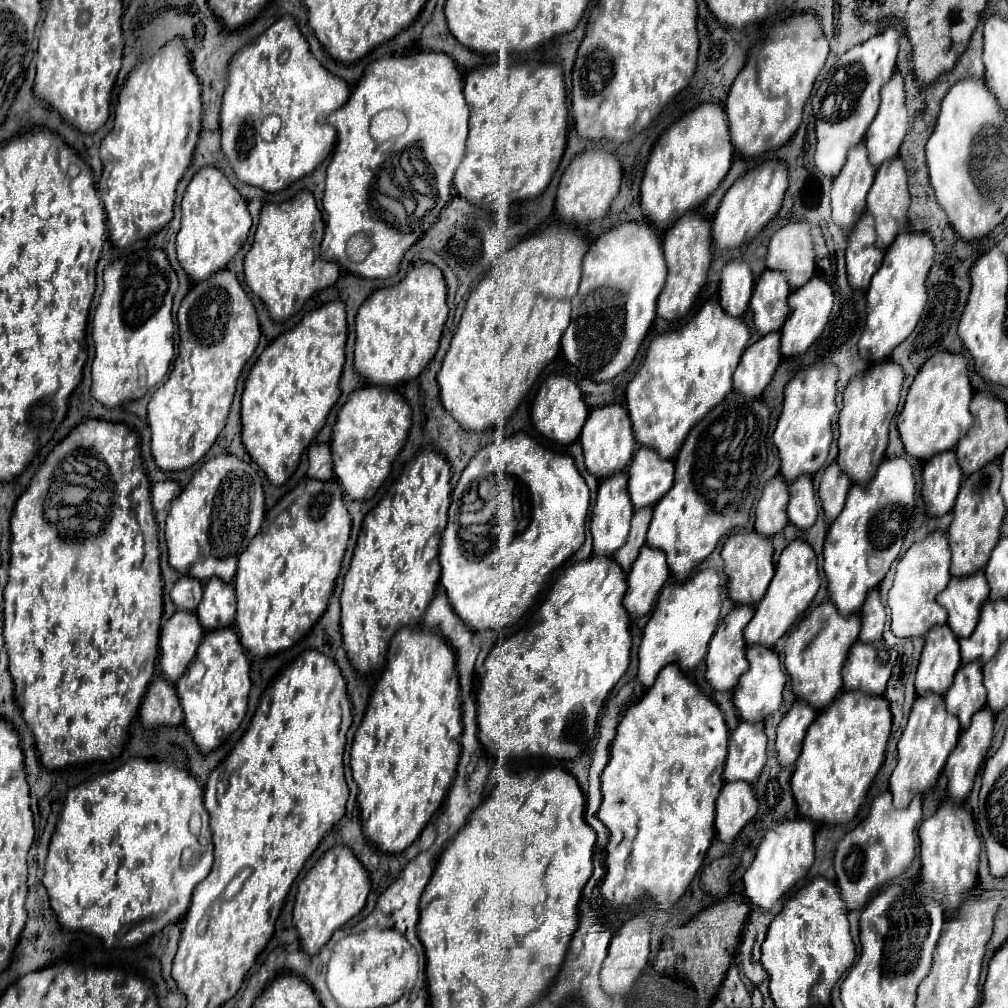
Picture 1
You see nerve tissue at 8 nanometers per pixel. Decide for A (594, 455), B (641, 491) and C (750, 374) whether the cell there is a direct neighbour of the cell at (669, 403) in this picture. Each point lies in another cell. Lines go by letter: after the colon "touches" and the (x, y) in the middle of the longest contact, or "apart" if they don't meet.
A: touches (631, 423)
B: touches (658, 453)
C: touches (736, 368)

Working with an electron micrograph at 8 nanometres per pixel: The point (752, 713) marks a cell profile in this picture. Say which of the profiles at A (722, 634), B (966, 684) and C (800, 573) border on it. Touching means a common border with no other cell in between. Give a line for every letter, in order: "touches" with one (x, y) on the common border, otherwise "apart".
A: touches (746, 670)
B: apart
C: touches (761, 645)

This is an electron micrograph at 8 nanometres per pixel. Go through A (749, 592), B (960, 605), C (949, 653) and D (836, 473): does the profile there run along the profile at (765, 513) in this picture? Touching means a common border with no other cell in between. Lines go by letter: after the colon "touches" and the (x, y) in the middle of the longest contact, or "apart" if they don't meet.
A: touches (761, 534)
B: apart
C: apart
D: apart

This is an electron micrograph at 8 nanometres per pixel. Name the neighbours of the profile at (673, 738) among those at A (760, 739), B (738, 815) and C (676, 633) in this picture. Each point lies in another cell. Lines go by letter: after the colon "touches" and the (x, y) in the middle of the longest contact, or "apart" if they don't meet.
A: touches (726, 757)
B: touches (715, 809)
C: touches (661, 669)

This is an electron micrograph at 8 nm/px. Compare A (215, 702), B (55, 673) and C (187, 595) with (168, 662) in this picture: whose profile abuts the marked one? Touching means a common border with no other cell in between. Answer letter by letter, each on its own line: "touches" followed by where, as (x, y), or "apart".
A: touches (199, 645)
B: touches (159, 639)
C: touches (186, 611)

